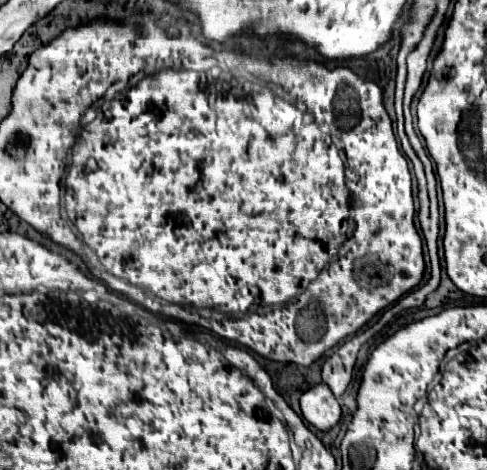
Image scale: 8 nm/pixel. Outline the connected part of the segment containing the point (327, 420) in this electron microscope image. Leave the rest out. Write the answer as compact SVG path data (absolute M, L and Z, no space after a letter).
M320 382L300 396L304 418L318 430L330 430L340 420L340 404L332 390Z

